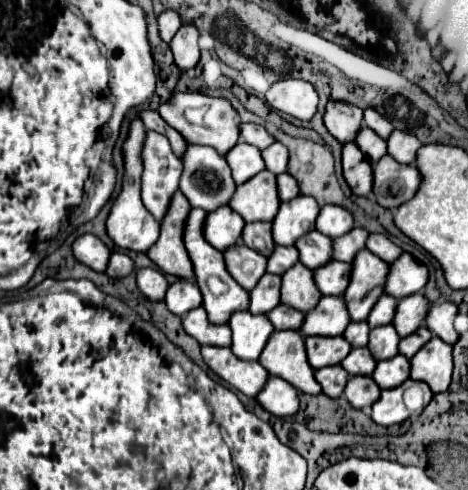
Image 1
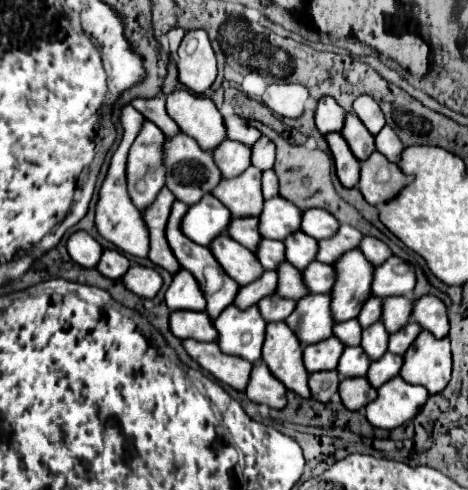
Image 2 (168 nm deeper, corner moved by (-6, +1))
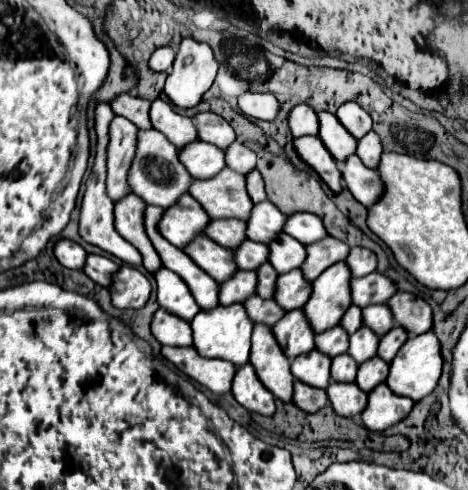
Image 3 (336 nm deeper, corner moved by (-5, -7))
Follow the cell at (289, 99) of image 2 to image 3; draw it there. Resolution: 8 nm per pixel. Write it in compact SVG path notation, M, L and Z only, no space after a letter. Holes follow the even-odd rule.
M245 92L243 96L239 96L239 108L249 118L275 120L281 110L281 102L275 98L275 94L269 94L269 92L267 94Z

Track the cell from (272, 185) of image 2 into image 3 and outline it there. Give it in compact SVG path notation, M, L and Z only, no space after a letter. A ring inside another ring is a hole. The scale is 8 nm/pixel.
M251 172L247 174L247 192L253 200L253 204L259 204L263 202L267 196L265 196L265 184L263 184L263 176L257 172Z

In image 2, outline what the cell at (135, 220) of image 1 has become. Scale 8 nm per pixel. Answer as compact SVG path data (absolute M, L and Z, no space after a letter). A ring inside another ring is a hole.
M124 104L120 108L120 124L124 128L124 134L122 134L122 140L116 148L116 152L112 154L110 158L110 166L108 166L108 172L106 172L106 178L100 186L100 192L98 192L98 202L96 202L96 216L94 216L94 222L96 222L96 230L100 232L100 236L108 242L112 242L114 246L118 246L122 252L126 254L132 254L132 256L138 256L138 258L146 258L148 256L148 228L142 220L142 212L132 204L130 196L126 194L126 156L128 156L128 150L134 142L134 138L138 136L140 132L140 126L144 122L144 116L134 110L130 104Z

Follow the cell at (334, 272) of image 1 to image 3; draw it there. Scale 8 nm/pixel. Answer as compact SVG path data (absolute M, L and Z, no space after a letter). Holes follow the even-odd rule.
M291 270L279 276L279 292L275 292L275 302L279 302L285 310L303 308L311 296L311 290L311 280L307 280L301 270Z

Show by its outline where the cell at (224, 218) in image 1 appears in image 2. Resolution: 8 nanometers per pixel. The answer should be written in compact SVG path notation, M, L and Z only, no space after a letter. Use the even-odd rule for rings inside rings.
M212 194L204 196L204 200L198 200L196 204L188 206L188 212L182 218L180 230L186 238L190 238L196 244L208 246L218 234L226 232L232 216L220 200L216 200Z

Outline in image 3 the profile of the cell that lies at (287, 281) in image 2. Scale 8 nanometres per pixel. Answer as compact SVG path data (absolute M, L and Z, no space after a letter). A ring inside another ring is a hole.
M267 262L267 264L263 264L263 268L259 268L257 276L259 276L259 296L261 296L263 300L273 298L273 296L275 296L277 278L279 278L279 274L275 272L275 268Z

